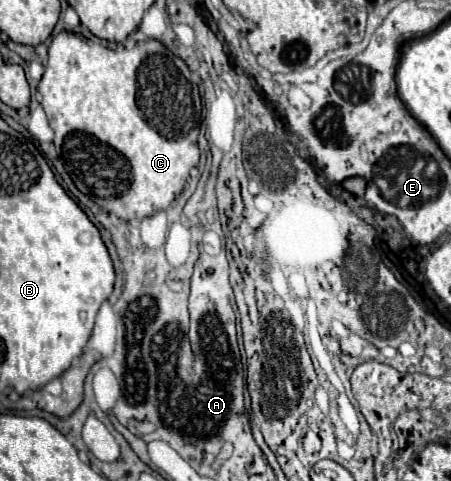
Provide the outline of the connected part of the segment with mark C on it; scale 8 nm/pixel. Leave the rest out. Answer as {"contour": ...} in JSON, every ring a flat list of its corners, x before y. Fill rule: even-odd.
{"contour":[[60,32,54,36,50,48,48,48,48,62,46,62,46,70,44,76,38,84,38,92,42,94,42,108,48,114,48,122,54,130,54,146,64,162,66,172,70,174,70,178,74,180,76,188,80,192,84,192,90,200,94,200,98,206,102,206,104,210,116,214,122,220,142,220,146,216,152,216,158,210,166,210,172,200,176,198,178,192,182,192,190,170,198,164,200,152,198,152,198,132,200,132,200,112,202,112,202,104,200,104,200,94,198,94,198,84,192,80,192,72,186,66,186,62,182,58,178,58,174,52,170,52,162,42,158,40,144,40,142,46,134,46,134,48,118,48,116,50,113,43,107,46,101,42,92,42,80,34,72,34,72,32]]}

